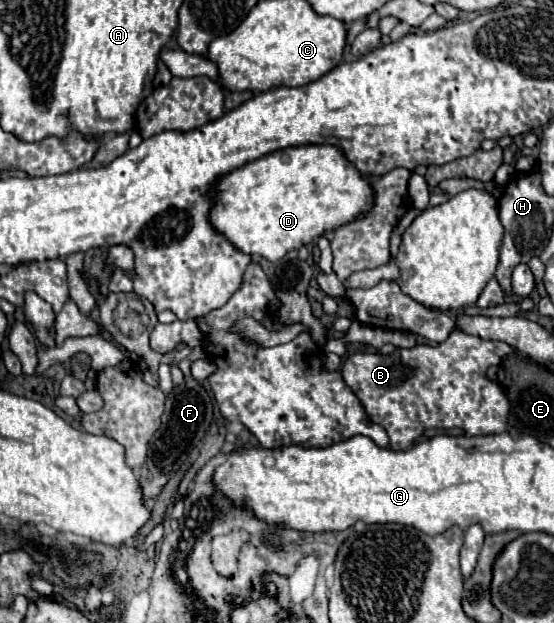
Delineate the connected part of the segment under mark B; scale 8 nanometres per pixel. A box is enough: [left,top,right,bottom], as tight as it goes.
[342,331,512,451]

